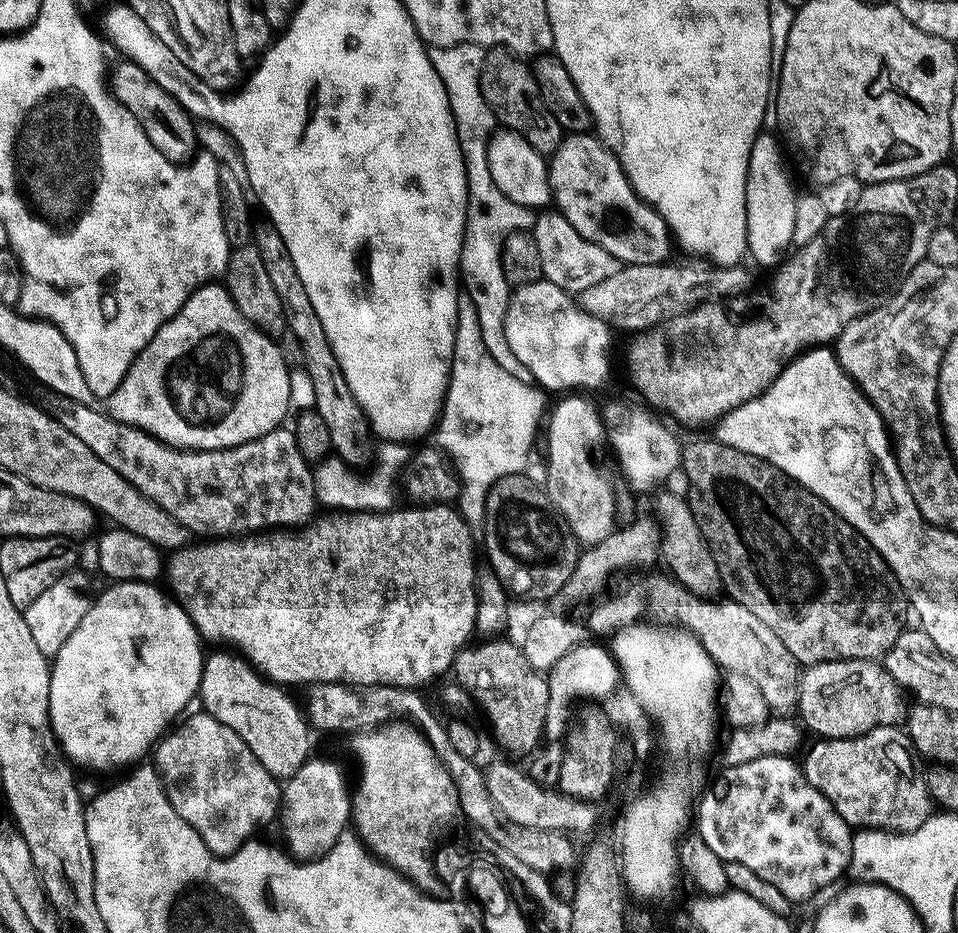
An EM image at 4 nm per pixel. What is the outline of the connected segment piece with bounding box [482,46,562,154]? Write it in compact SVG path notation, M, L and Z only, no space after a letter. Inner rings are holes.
M497 46L491 49L484 57L482 94L493 117L503 127L522 134L526 142L530 142L530 146L542 154L556 151L562 139L560 123L558 118L554 118L554 114L550 114L546 102L540 96L538 82L532 77L531 67L521 57L513 56L507 48Z

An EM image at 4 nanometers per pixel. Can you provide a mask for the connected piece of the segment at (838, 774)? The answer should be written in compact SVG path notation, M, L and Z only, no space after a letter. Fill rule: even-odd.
M893 726L875 728L845 740L824 738L817 748L803 753L804 776L853 829L913 832L934 814L934 801L925 777L916 773L912 761L914 749L909 737L900 730Z

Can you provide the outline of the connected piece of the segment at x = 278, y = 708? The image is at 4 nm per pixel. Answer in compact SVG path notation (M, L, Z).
M216 650L204 662L198 700L203 711L218 722L228 724L250 746L254 758L274 777L287 778L309 759L310 727L305 715L296 709L283 687L260 675L243 656L228 650Z

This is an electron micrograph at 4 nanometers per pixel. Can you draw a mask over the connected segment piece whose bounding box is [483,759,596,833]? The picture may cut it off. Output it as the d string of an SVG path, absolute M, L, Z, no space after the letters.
M496 760L489 768L485 767L483 774L486 790L490 790L490 798L494 798L494 806L498 806L498 810L502 810L510 822L518 822L518 826L534 826L538 830L563 833L588 832L595 826L596 812L591 803L574 800L559 790L545 790L525 769L523 772L507 764L512 762L504 760Z

